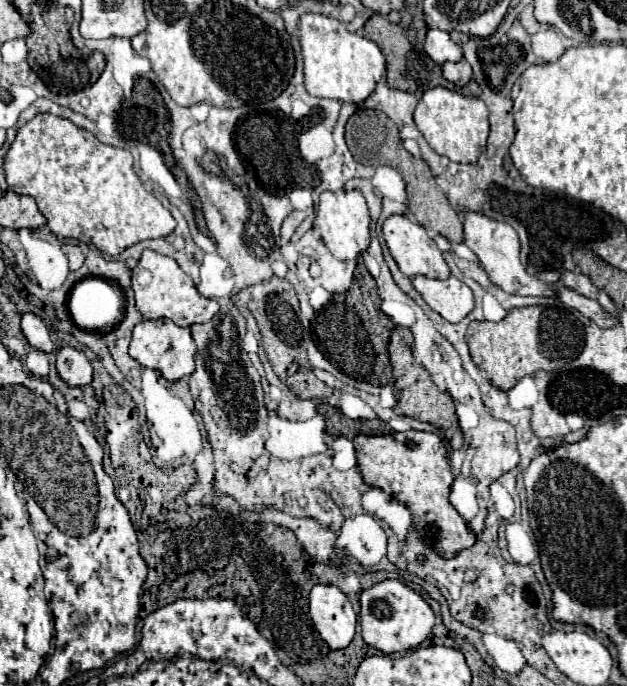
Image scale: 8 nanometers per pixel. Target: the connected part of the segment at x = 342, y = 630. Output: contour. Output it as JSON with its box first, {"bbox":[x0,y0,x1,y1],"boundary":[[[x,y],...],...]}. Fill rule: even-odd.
{"bbox":[310,585,356,649],"boundary":[[[314,585],[310,591],[310,617],[330,649],[344,649],[354,639],[356,613],[348,597],[334,585]]]}

